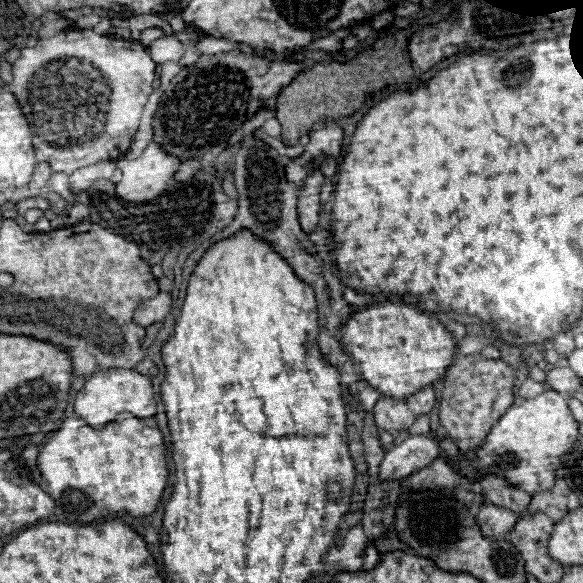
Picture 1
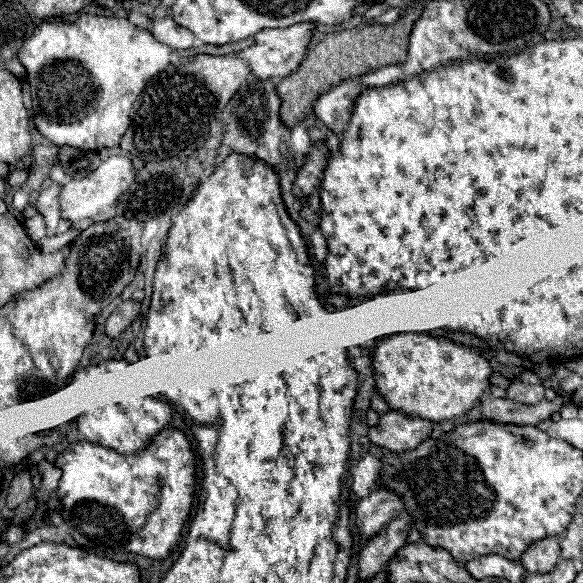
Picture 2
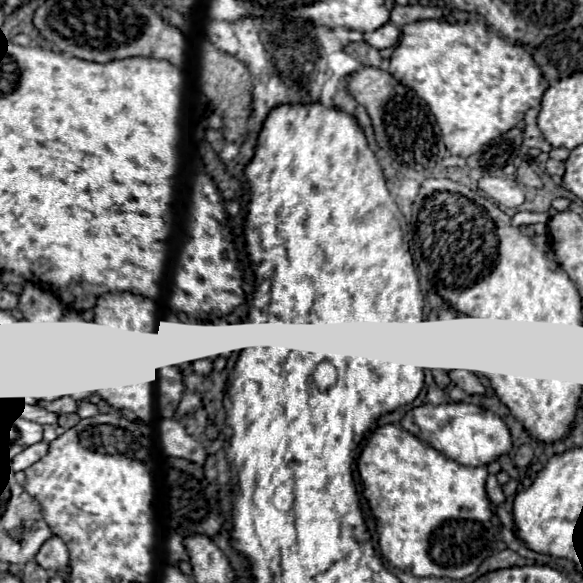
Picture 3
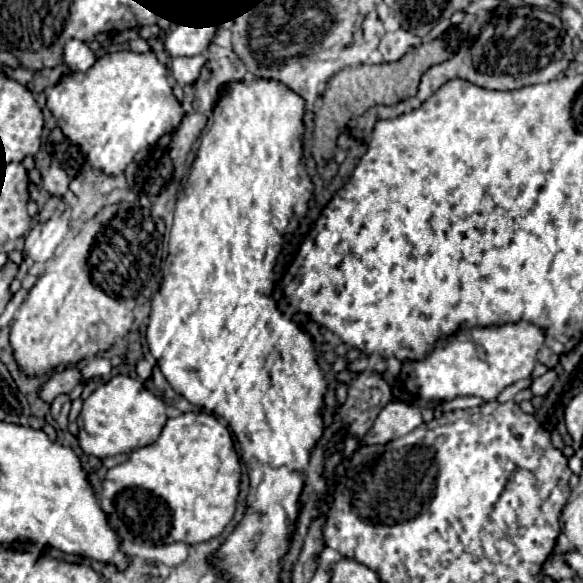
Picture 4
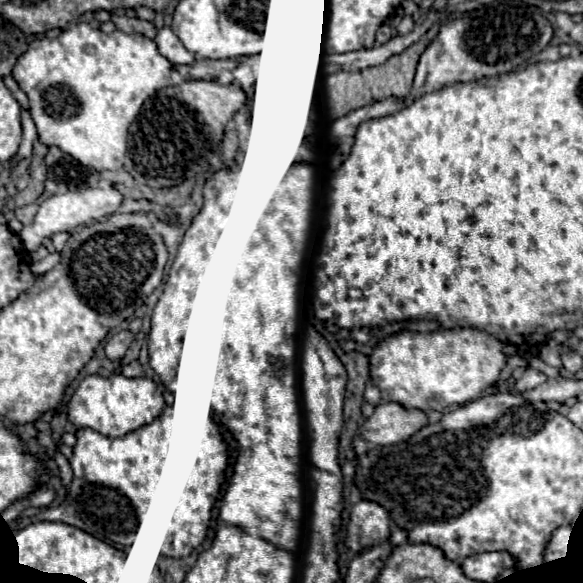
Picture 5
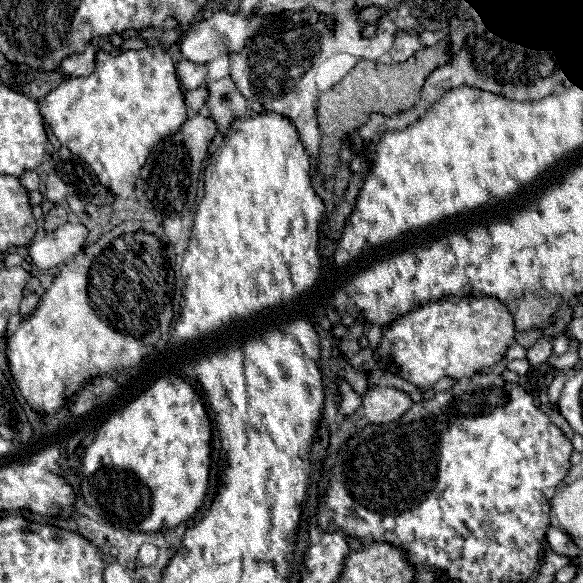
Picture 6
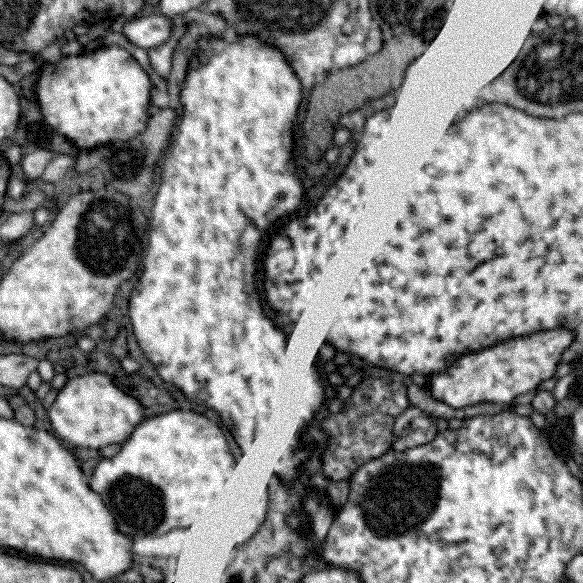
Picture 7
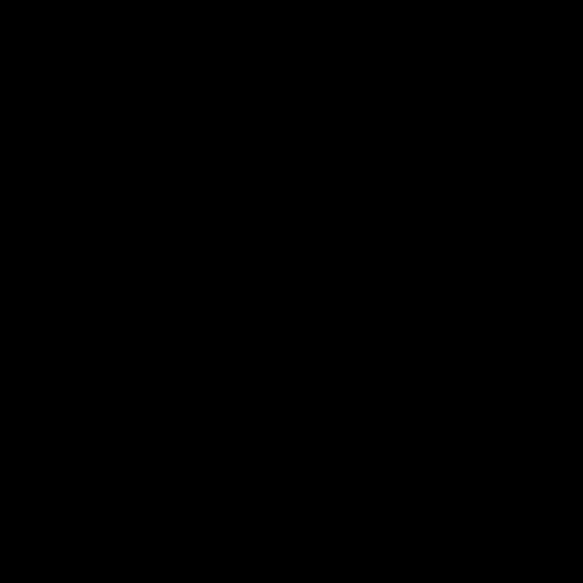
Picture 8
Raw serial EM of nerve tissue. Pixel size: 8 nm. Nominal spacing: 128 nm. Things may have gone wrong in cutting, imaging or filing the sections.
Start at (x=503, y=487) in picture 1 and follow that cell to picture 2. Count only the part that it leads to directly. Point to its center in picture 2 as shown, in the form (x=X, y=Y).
(x=544, y=556)

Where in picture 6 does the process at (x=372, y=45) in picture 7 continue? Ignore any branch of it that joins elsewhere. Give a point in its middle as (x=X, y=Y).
(x=405, y=45)

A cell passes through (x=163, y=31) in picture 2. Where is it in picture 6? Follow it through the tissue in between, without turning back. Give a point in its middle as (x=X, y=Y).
(x=191, y=75)

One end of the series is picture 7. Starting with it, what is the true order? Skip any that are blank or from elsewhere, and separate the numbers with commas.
7, 4, 6, 3, 5, 2, 1

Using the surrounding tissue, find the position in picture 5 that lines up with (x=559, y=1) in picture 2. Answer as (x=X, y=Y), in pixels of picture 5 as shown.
(x=557, y=13)

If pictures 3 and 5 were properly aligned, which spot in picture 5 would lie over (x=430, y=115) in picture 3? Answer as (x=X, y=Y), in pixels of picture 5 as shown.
(x=137, y=132)

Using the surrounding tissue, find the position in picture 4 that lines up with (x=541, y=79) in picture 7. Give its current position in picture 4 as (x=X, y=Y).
(x=500, y=58)

